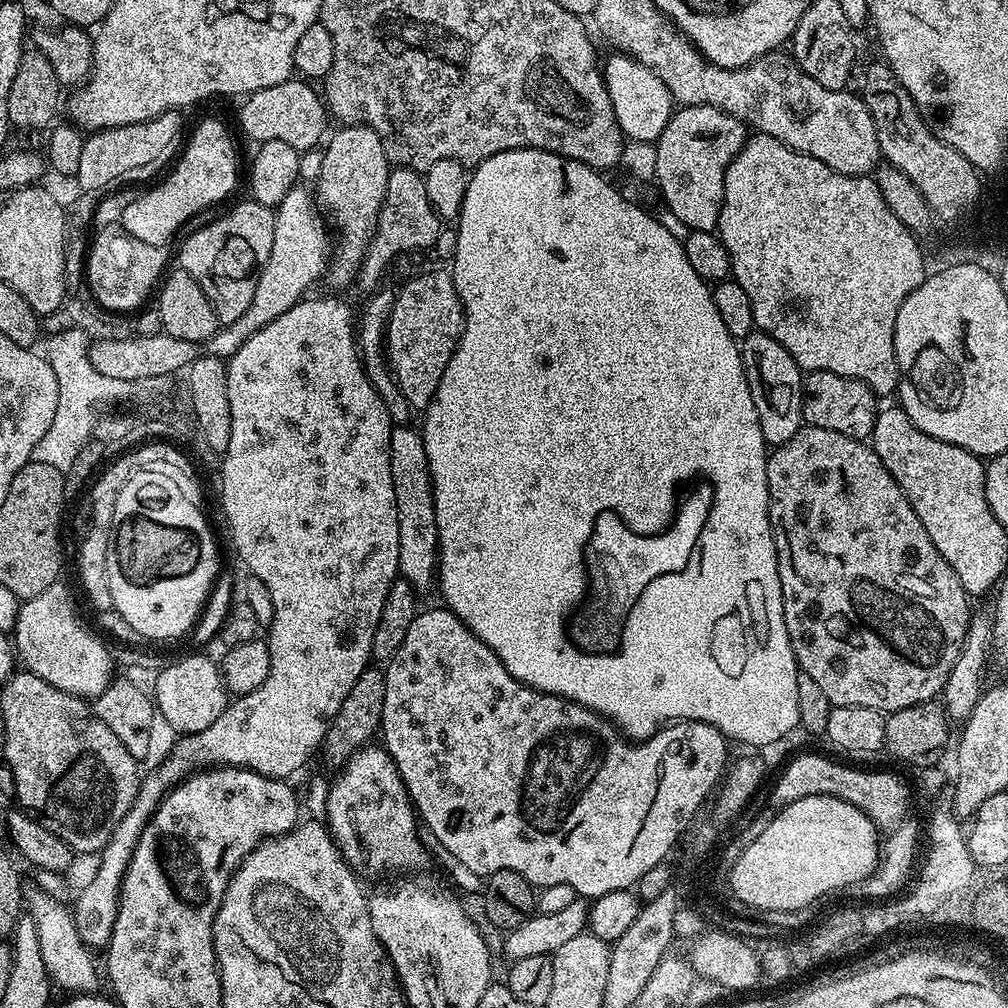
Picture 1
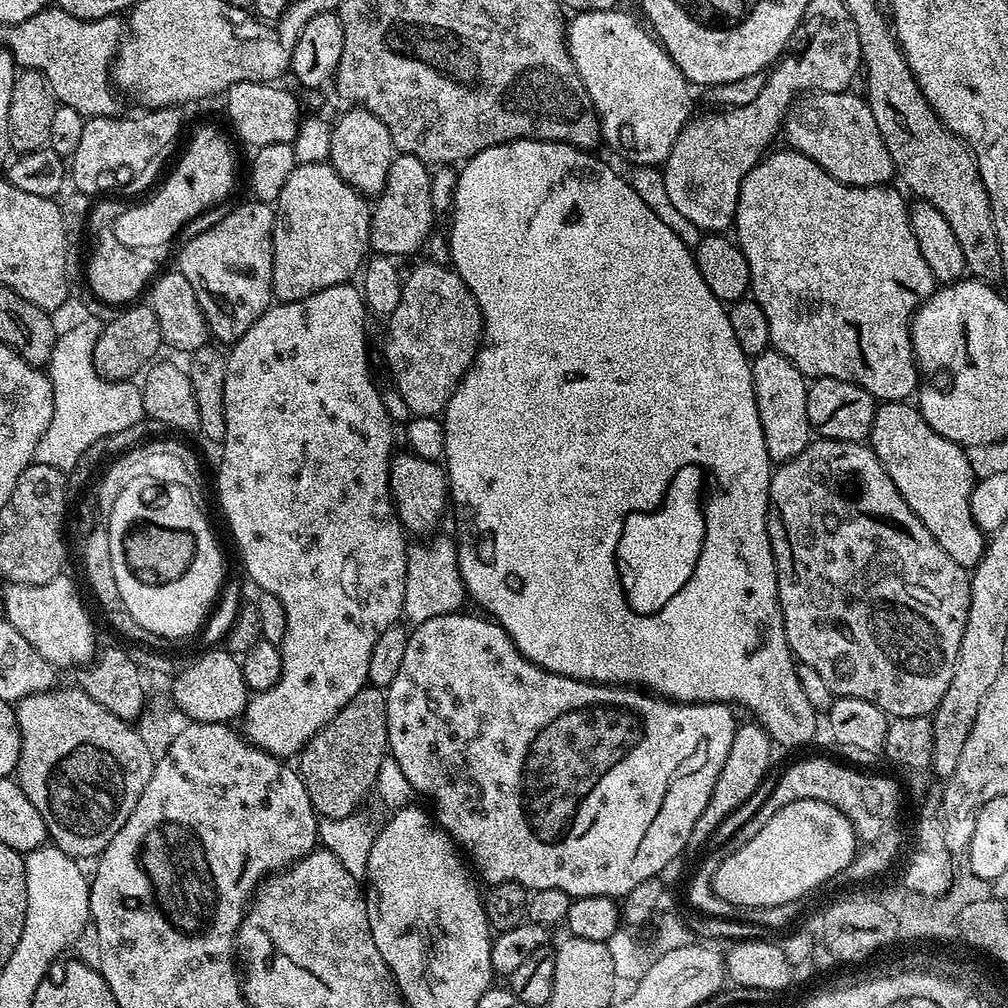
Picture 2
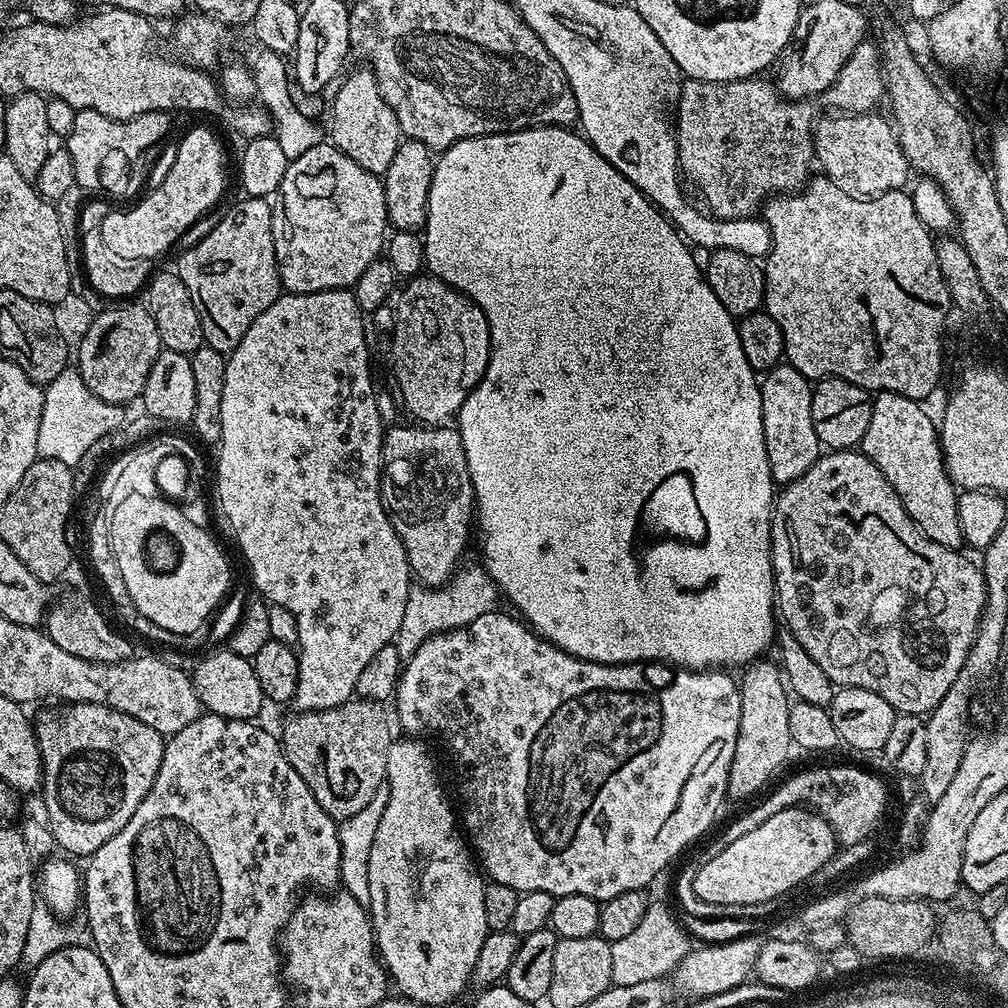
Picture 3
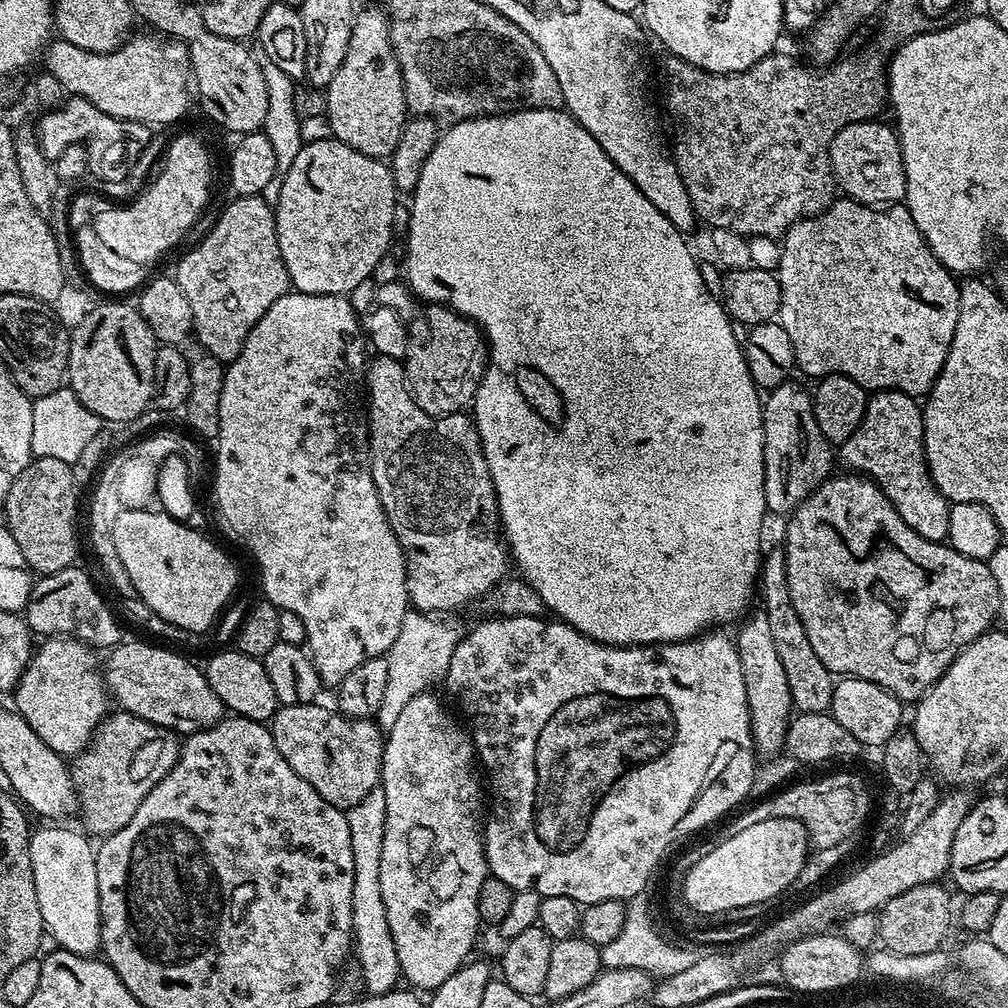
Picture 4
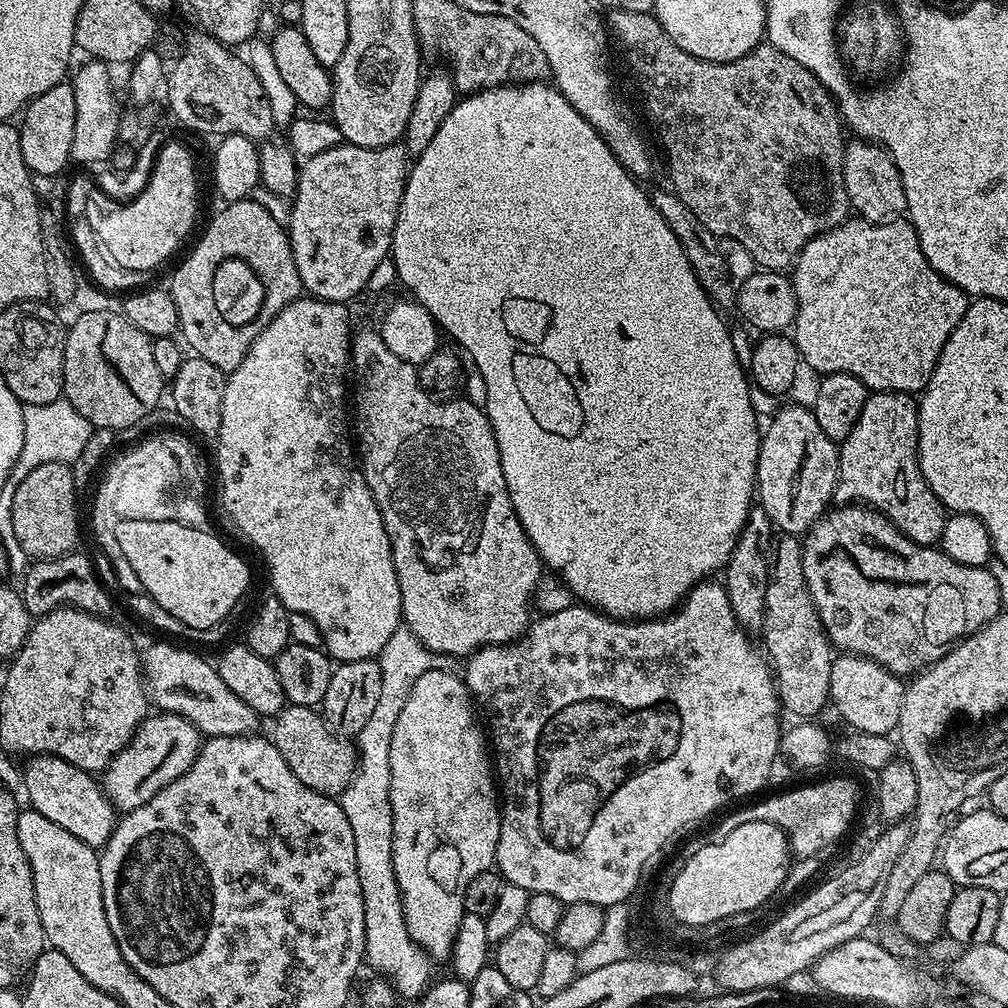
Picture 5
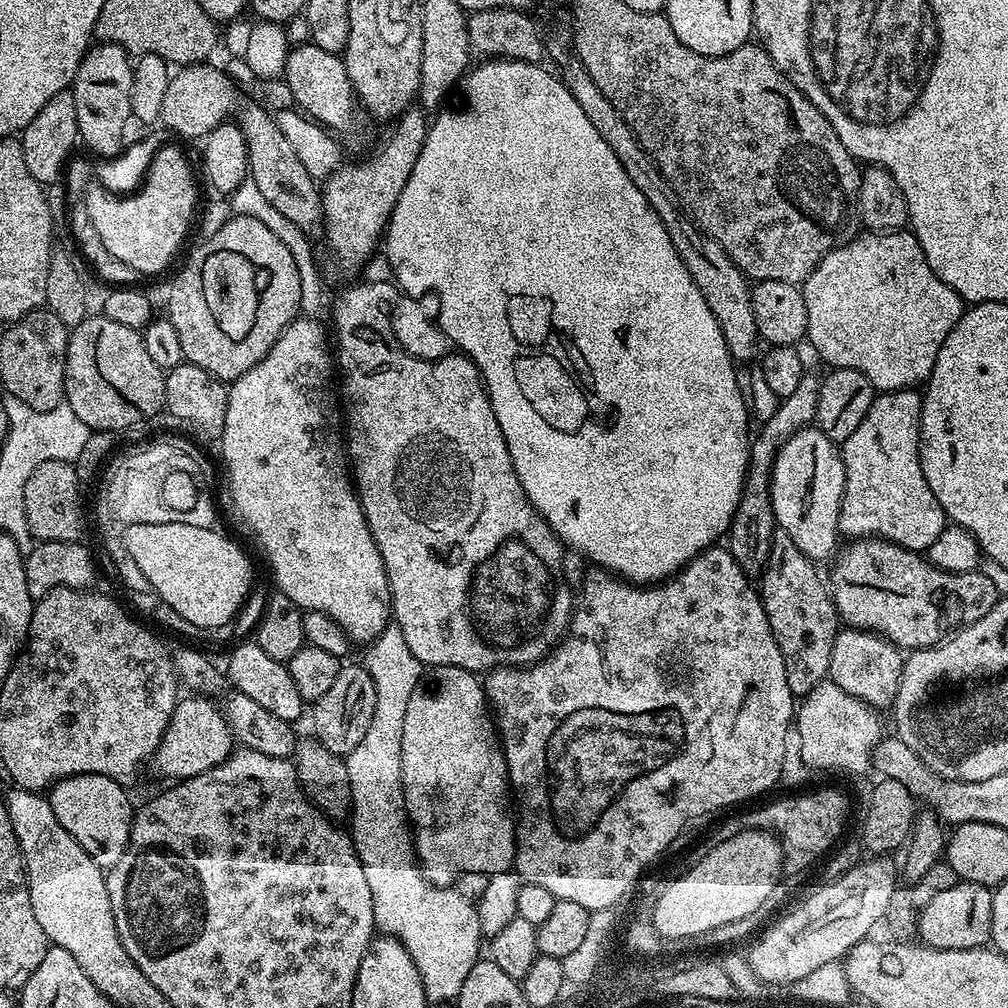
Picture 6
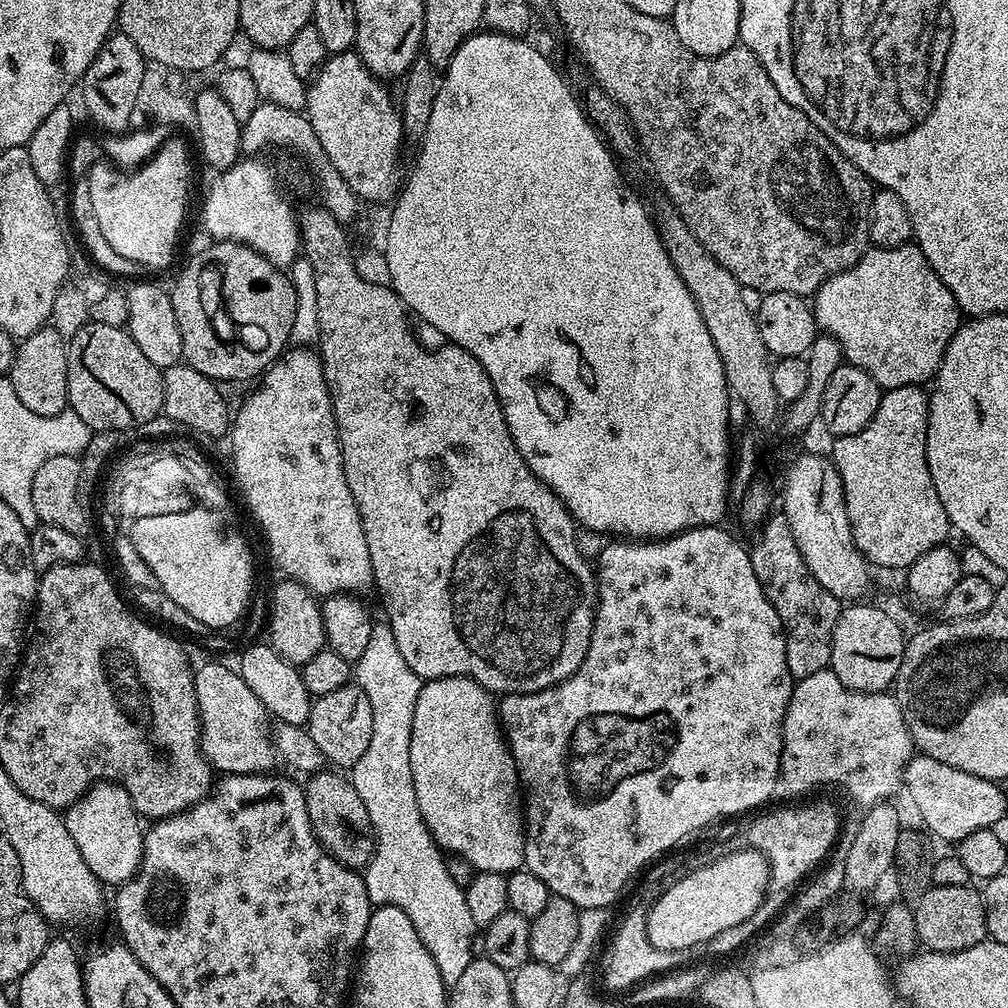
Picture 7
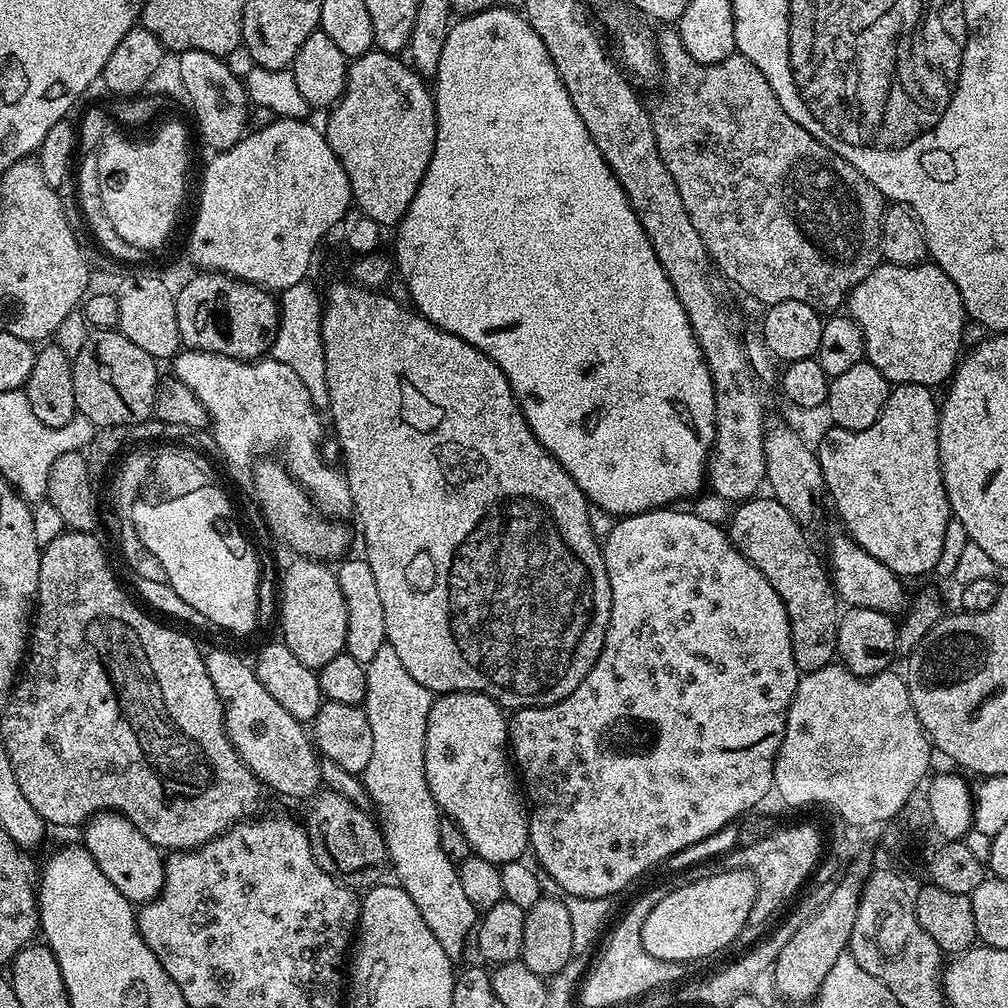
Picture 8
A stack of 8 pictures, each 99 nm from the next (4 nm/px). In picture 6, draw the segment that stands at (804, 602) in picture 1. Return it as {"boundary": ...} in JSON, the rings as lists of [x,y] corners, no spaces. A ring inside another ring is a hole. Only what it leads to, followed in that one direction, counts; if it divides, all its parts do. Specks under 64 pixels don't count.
{"boundary":[[[861,536],[837,551],[831,561],[832,580],[830,576],[830,591],[832,600],[836,603],[836,611],[842,617],[843,623],[849,628],[862,628],[866,632],[875,632],[884,637],[901,650],[929,648],[945,636],[962,628],[966,624],[978,622],[996,605],[998,593],[990,579],[982,572],[947,572],[936,568],[919,552],[911,552],[888,540],[879,540],[876,536]]]}

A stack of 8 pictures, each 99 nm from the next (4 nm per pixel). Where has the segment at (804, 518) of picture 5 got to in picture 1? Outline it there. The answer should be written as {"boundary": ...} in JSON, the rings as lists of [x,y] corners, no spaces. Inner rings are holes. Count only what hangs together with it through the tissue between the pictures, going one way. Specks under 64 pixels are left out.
{"boundary":[[[753,330],[740,344],[740,357],[744,363],[746,382],[750,386],[750,398],[754,398],[754,410],[758,410],[758,422],[762,426],[765,444],[775,446],[790,442],[804,424],[804,376],[802,370],[786,354],[786,346],[778,346],[759,330]]]}

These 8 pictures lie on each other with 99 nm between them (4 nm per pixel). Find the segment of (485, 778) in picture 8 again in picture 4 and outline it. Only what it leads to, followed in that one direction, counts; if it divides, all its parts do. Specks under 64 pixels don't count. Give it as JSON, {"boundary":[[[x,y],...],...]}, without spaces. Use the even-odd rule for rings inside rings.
{"boundary":[[[426,691],[420,696],[410,698],[410,703],[402,710],[402,714],[394,721],[394,726],[386,729],[384,753],[382,754],[382,770],[380,771],[379,787],[386,794],[386,830],[382,834],[382,862],[378,865],[378,887],[382,889],[382,906],[386,906],[386,922],[393,934],[394,947],[397,950],[400,976],[408,979],[413,989],[431,990],[442,986],[454,970],[467,964],[473,955],[472,947],[476,944],[476,931],[482,928],[478,914],[478,889],[490,873],[488,860],[484,856],[484,837],[482,835],[481,817],[476,817],[480,808],[480,792],[482,796],[482,780],[478,775],[476,750],[472,746],[471,735],[444,709],[444,704],[438,697],[432,696],[431,691]]]}

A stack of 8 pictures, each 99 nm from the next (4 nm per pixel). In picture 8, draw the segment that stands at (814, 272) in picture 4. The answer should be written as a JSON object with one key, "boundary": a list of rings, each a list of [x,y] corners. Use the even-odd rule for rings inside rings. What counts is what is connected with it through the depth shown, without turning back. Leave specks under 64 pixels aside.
{"boundary":[[[881,262],[875,270],[866,274],[858,286],[854,286],[846,297],[846,312],[862,330],[864,355],[869,364],[876,367],[893,385],[926,384],[943,385],[952,379],[962,355],[960,343],[964,340],[966,313],[964,303],[958,294],[958,286],[937,264],[925,262],[898,266]]]}

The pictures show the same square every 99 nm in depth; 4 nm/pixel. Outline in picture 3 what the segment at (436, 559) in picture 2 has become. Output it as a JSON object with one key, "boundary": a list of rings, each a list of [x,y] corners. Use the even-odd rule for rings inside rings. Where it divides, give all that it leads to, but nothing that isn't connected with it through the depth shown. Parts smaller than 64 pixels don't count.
{"boundary":[[[461,567],[458,574],[438,588],[427,586],[409,587],[406,598],[406,614],[402,614],[402,626],[398,626],[398,634],[394,641],[401,658],[409,658],[415,654],[422,642],[431,636],[449,632],[455,628],[474,622],[474,618],[482,618],[482,614],[497,611],[501,603],[502,593],[483,567]]]}

